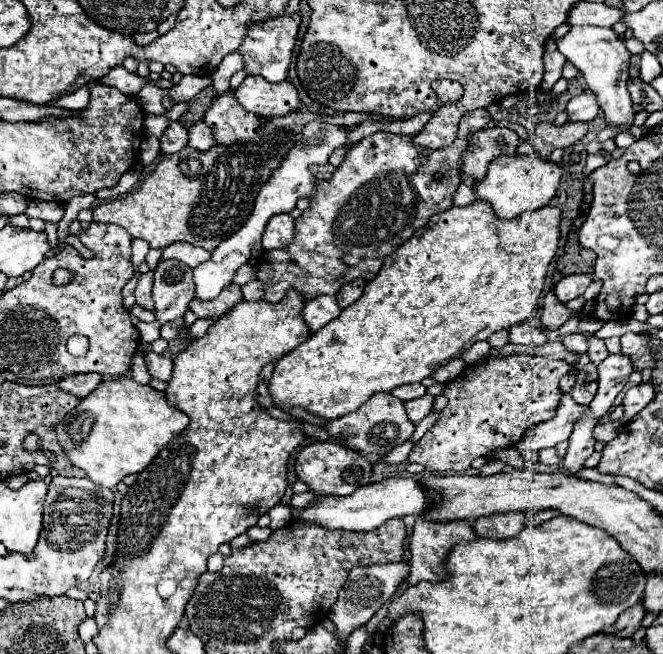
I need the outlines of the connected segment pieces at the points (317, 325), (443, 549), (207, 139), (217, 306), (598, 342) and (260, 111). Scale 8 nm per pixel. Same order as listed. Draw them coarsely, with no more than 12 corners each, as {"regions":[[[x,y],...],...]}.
{"regions":[[[334,295],[304,303],[302,319],[308,329],[322,329],[342,309]],[[416,519],[408,583],[442,581],[458,541],[476,537],[470,521]],[[204,121],[188,129],[188,147],[208,151],[214,145]],[[232,283],[214,301],[190,301],[196,317],[220,317],[242,301]],[[588,337],[588,355],[592,363],[608,357],[608,349],[602,339]],[[248,75],[234,91],[246,111],[266,119],[302,105],[288,79]]]}

